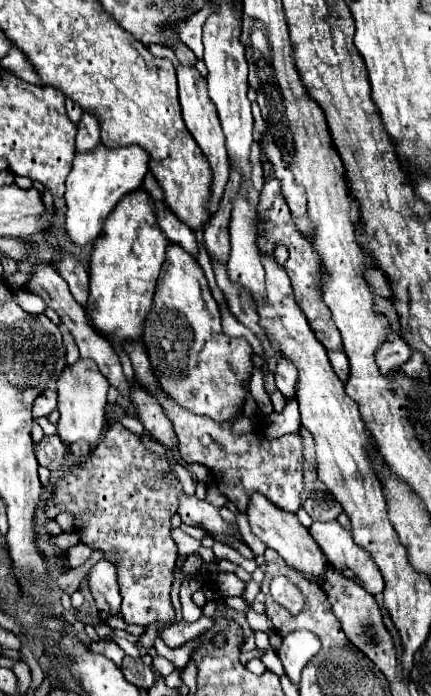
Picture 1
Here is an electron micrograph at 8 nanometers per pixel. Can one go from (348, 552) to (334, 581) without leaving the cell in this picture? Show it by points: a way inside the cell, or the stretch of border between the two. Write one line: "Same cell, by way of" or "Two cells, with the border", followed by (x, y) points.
Two cells, with the border (329, 565), (339, 570), (342, 576), (361, 584), (366, 592), (375, 597)

